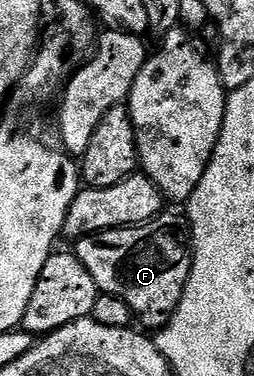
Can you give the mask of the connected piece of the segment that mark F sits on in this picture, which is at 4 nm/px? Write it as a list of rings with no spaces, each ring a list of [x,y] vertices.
[[[170,210],[135,228],[114,228],[92,236],[83,236],[80,240],[74,241],[73,251],[85,266],[85,270],[89,270],[100,293],[121,298],[121,302],[131,307],[134,319],[144,324],[144,329],[158,330],[168,324],[181,302],[193,266],[191,225],[187,223],[186,215],[174,216]]]

